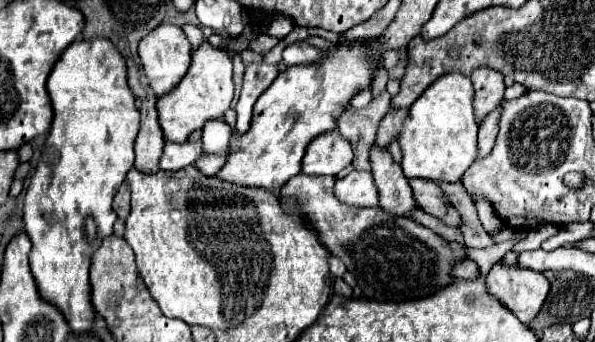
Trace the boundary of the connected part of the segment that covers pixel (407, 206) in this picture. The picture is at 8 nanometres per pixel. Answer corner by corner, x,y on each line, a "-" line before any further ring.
371,149
371,171
373,181
379,191
379,205
387,213
399,217
411,217
417,209
413,203
413,191
409,189
409,179
403,175
401,167
393,163
391,153
385,149

